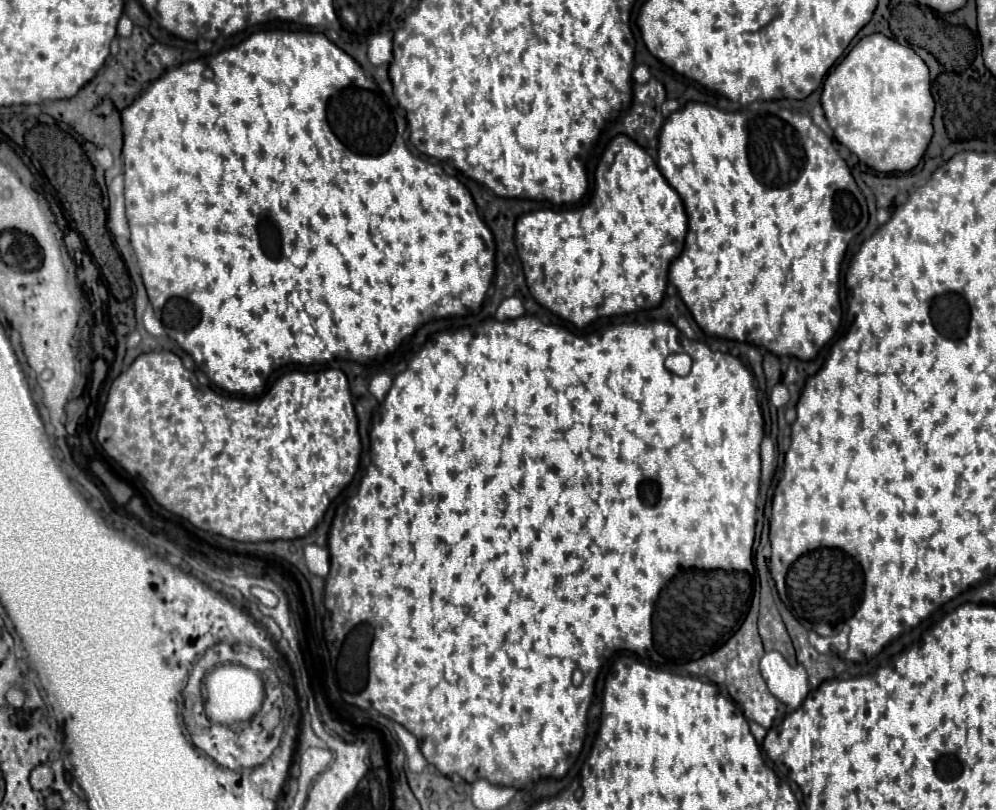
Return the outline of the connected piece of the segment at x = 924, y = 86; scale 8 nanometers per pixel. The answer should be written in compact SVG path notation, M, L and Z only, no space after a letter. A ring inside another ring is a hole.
M881 33L863 37L847 57L827 75L821 95L825 117L835 139L859 157L861 163L879 173L907 173L915 169L929 149L933 137L935 99L931 95L931 77L925 61L909 47Z

